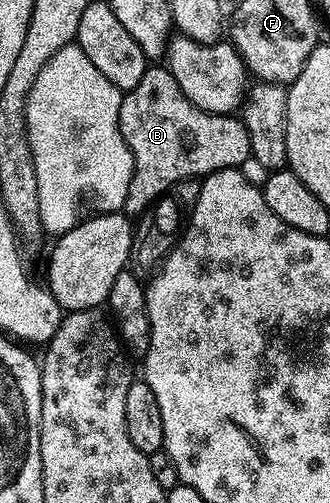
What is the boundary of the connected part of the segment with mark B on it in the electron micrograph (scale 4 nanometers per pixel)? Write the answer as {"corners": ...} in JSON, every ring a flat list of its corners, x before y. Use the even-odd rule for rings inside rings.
{"corners":[[161,64,150,65,149,69,143,72,143,80,139,80,137,87,122,97,119,128,123,132,123,140,127,140,133,150,133,175,131,188,127,188,124,209,124,213,129,216,141,214,145,209,148,211,158,199,169,193,169,189,176,182,182,182,184,178,200,179,206,174,214,174,217,170,240,168,251,157,247,128,241,123,240,117,208,114,203,112,203,108,191,104,191,100,183,96,179,84,175,84,175,76,171,76,171,72]]}

